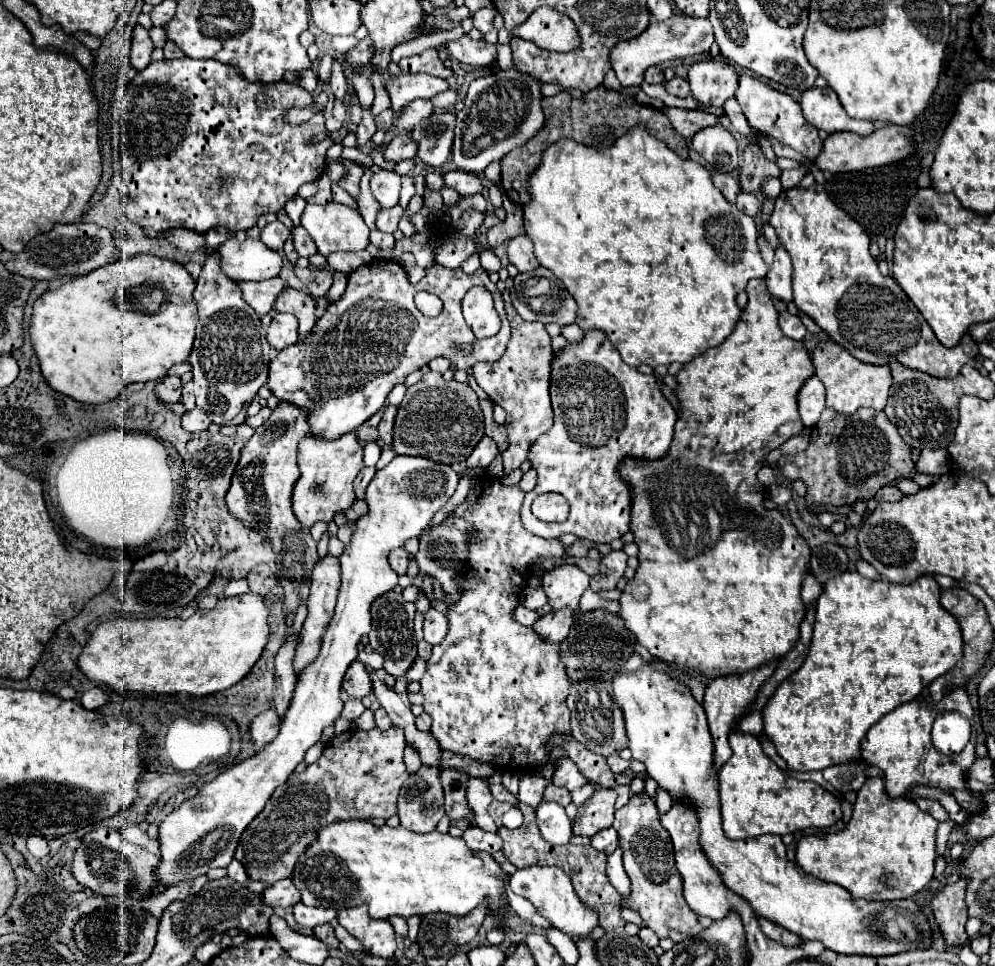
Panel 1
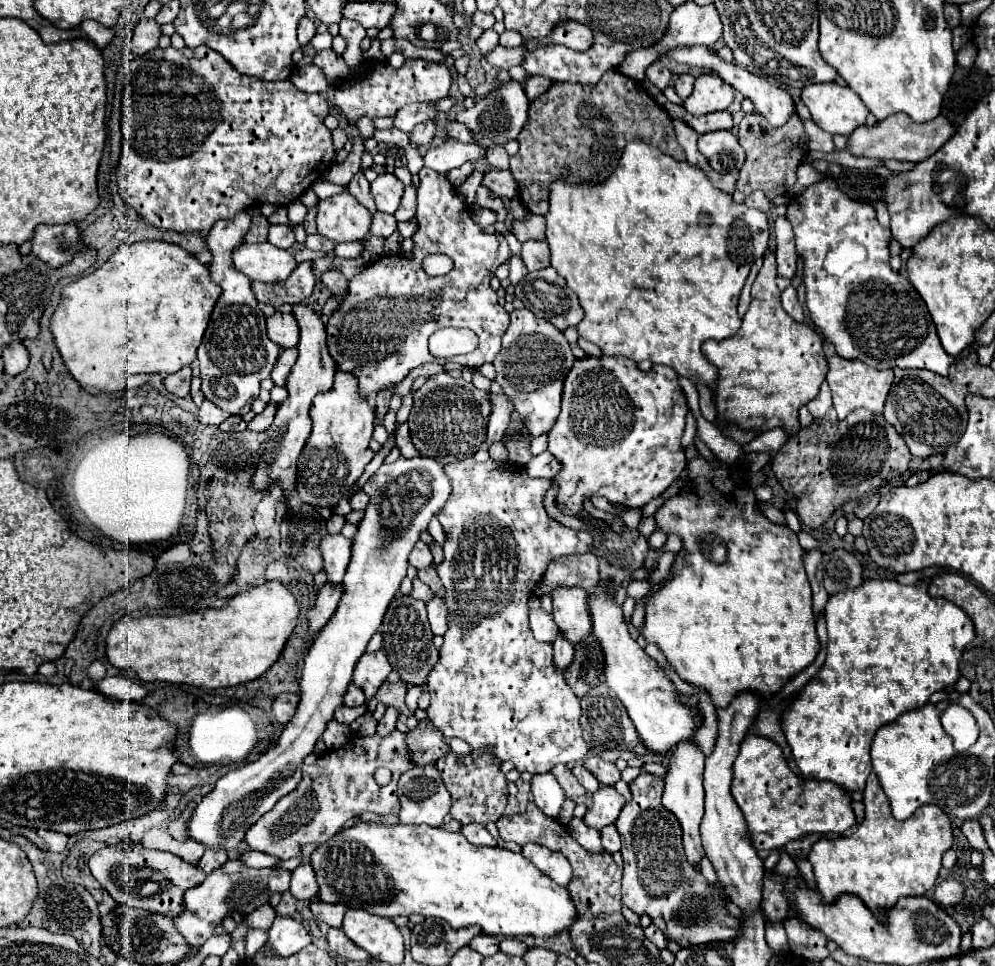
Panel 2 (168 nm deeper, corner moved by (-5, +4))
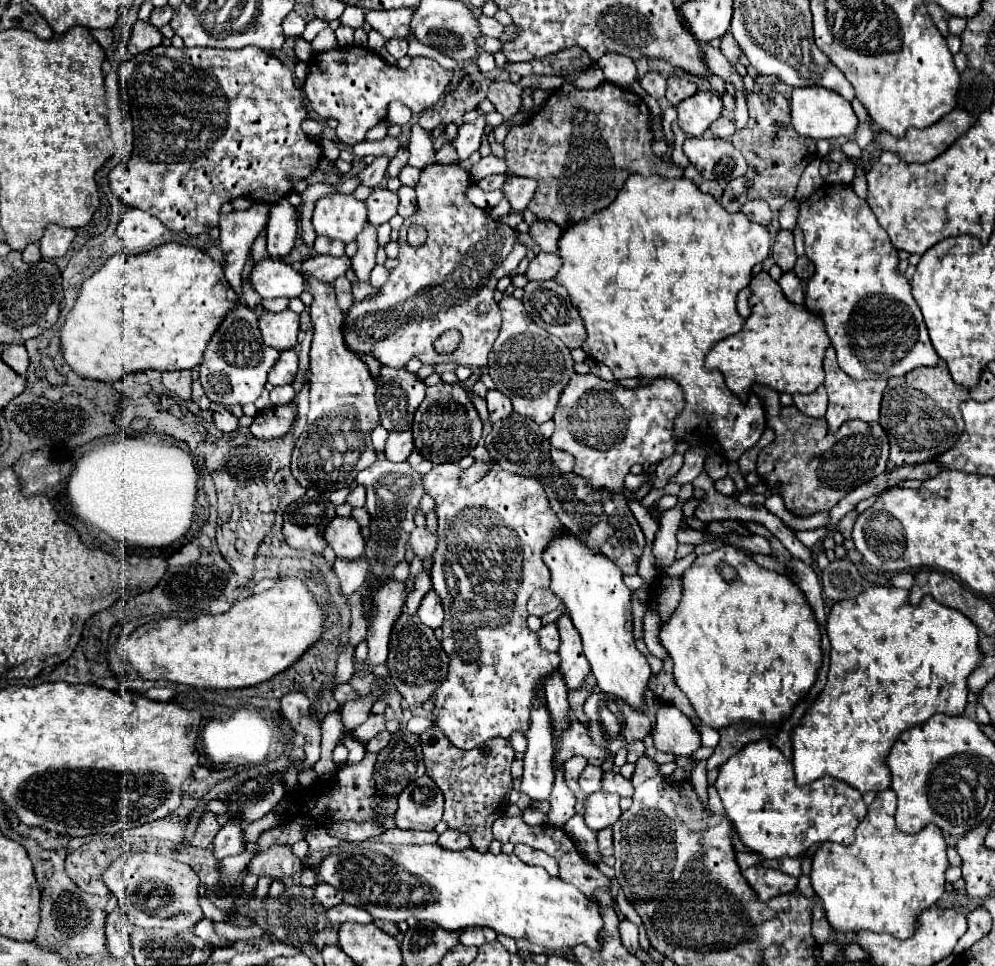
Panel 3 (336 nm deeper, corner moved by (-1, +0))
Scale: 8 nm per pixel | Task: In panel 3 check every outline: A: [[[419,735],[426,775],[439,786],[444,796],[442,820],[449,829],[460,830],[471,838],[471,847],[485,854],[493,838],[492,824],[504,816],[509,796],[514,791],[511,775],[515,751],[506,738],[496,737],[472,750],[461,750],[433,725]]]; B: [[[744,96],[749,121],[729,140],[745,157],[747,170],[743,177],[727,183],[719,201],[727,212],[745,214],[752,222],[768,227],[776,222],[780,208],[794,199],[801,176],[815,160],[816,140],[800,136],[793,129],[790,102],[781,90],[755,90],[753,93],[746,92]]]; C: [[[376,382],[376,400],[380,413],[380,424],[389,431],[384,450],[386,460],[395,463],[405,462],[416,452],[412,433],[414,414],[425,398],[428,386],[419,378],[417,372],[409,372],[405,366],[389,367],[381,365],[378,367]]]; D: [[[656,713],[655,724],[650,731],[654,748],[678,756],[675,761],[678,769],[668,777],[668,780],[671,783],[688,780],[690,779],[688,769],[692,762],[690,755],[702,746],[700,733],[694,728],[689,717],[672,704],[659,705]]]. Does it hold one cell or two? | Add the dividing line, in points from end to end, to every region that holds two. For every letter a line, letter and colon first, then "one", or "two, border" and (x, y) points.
A: one
B: two, border (740, 213), (740, 209), (750, 199), (759, 198), (776, 214)
C: one
D: one

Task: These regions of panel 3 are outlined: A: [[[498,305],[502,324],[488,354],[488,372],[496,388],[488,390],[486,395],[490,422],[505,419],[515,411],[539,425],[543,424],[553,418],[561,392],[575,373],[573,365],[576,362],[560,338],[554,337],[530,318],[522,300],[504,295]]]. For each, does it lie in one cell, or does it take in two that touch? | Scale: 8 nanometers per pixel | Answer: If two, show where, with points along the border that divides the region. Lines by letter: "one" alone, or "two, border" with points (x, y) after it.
A: two, border (496, 389), (502, 391), (510, 399), (513, 410)

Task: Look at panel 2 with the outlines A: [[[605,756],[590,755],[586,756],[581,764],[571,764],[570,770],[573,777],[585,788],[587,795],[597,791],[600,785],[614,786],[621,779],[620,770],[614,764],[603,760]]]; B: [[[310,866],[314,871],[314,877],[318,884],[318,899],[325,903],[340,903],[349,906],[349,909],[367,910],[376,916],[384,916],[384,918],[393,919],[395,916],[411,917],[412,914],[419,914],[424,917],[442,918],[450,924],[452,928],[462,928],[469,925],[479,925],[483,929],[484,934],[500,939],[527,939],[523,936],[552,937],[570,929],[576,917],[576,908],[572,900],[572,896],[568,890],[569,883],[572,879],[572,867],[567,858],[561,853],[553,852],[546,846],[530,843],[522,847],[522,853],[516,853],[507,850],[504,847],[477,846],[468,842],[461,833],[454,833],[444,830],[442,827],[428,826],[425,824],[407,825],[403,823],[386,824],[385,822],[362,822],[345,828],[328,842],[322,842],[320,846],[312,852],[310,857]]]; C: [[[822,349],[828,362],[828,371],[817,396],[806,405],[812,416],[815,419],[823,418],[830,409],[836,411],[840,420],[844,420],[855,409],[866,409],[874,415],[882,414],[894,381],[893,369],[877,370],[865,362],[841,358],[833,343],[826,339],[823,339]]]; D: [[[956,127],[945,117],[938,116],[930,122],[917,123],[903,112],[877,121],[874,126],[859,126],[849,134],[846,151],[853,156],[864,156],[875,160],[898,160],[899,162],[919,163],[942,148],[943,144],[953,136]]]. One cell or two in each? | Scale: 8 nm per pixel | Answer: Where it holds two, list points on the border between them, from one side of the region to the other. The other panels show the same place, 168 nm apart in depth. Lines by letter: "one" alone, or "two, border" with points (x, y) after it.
A: two, border (583, 767), (592, 775), (600, 784)
B: two, border (522, 853), (538, 870), (559, 885), (567, 888)
C: two, border (827, 381), (831, 392), (832, 408)
D: one

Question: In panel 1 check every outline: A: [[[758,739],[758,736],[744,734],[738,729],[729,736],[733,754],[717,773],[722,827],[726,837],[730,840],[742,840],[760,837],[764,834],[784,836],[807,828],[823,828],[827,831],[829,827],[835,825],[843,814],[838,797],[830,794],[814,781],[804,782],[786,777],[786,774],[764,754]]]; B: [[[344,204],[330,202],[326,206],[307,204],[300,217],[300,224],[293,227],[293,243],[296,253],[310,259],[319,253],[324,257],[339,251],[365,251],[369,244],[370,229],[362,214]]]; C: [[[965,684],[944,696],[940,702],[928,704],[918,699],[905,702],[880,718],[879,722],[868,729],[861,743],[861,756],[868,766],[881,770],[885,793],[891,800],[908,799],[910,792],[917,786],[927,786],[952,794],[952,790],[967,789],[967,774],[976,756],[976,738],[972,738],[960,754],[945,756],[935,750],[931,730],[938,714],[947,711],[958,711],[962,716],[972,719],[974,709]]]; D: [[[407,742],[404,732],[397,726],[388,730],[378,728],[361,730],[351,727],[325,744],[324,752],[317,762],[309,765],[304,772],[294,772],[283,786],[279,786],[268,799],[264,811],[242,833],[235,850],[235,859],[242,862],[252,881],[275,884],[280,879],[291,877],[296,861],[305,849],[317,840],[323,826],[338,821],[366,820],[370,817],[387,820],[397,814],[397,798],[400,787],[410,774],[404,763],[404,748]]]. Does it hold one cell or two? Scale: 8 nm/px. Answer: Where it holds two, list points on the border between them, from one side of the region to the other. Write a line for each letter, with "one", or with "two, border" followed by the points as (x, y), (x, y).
A: one
B: two, border (300, 223), (311, 237), (318, 252)
C: one
D: one

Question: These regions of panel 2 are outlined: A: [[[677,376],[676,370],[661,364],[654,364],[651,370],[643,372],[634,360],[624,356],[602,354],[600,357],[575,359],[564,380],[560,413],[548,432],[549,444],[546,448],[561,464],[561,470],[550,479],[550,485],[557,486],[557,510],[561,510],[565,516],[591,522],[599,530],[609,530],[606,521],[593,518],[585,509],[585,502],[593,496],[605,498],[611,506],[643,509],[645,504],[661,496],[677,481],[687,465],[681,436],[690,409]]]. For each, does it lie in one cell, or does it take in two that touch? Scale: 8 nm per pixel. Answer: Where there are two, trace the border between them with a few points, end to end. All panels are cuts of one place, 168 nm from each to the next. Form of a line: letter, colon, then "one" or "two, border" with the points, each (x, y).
A: one

